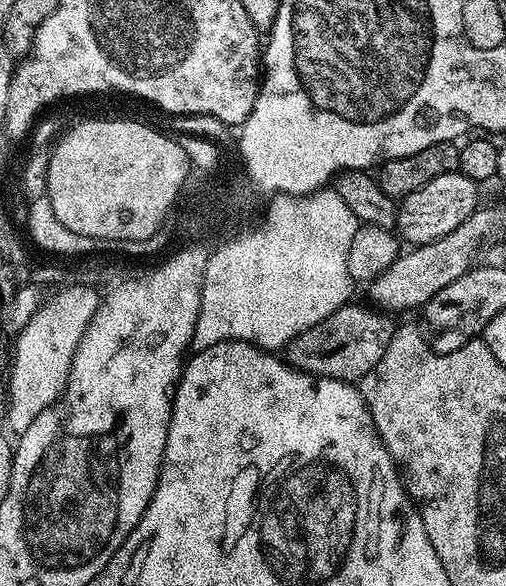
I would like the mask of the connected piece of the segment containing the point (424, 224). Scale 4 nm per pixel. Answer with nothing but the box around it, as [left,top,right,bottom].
[397,172,479,247]

